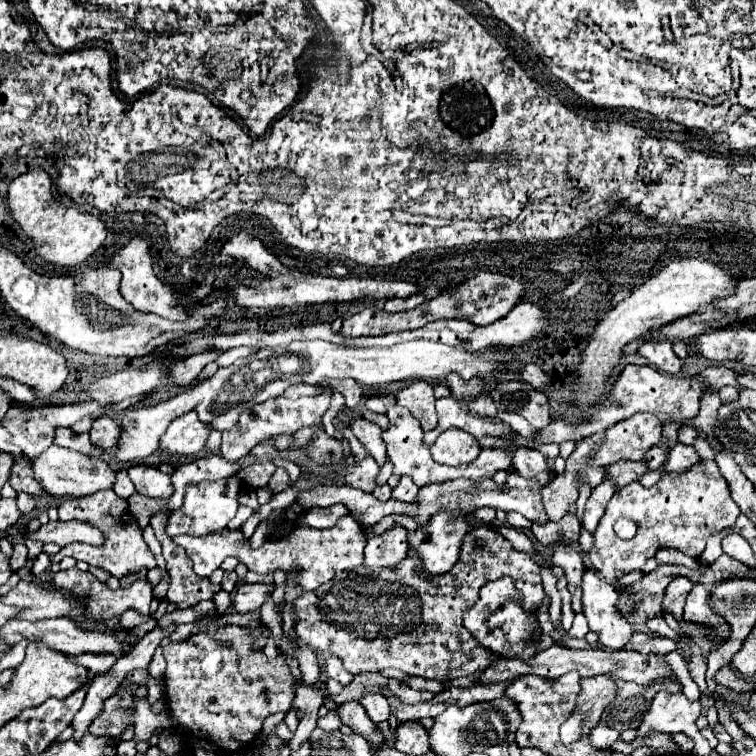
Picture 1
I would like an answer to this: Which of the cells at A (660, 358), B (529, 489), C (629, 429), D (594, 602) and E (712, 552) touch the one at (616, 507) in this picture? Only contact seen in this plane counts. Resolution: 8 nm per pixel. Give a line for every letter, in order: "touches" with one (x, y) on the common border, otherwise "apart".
A: apart
B: apart
C: apart
D: touches (601, 574)
E: touches (710, 536)

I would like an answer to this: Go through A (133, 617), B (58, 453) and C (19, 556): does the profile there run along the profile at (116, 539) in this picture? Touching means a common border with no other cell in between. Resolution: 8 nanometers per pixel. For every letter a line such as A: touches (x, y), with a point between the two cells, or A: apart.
A: apart
B: touches (87, 495)
C: apart

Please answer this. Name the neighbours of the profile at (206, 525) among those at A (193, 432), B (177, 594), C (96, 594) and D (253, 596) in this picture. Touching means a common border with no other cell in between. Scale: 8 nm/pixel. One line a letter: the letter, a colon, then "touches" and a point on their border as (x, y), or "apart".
A: apart
B: touches (165, 526)
C: apart
D: apart

